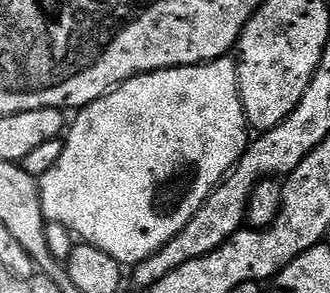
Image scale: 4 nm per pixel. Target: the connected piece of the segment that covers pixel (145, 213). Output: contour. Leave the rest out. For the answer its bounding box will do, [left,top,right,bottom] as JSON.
[39,57,251,265]

